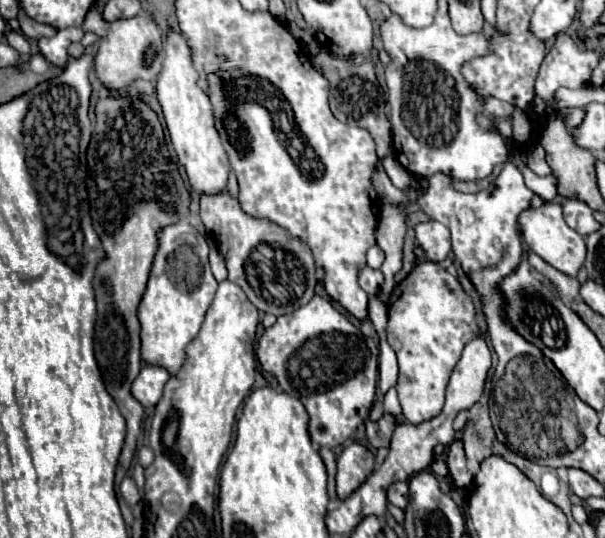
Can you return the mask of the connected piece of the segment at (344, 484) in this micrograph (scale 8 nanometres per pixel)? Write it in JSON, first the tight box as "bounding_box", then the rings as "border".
{"bounding_box":[337,442,373,498],"border":[[[349,442],[337,458],[337,496],[347,498],[373,472],[373,454],[361,442]]]}

